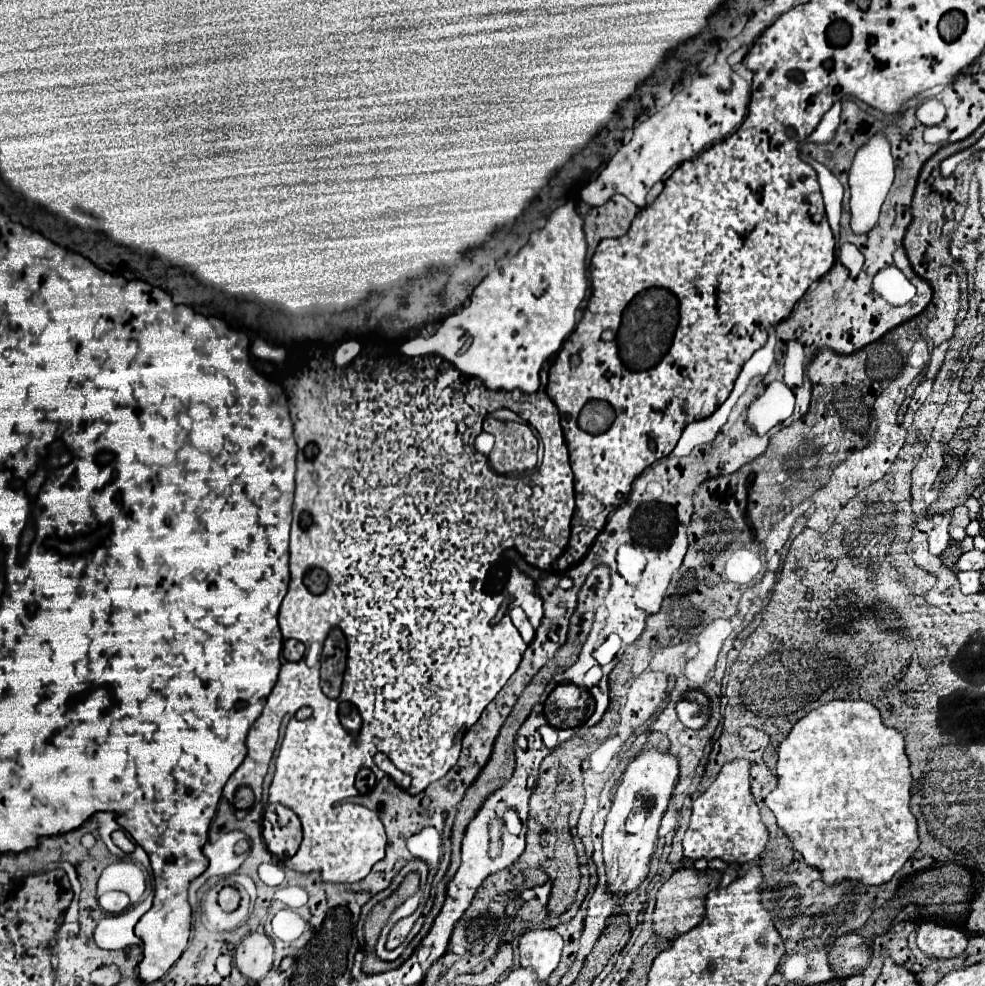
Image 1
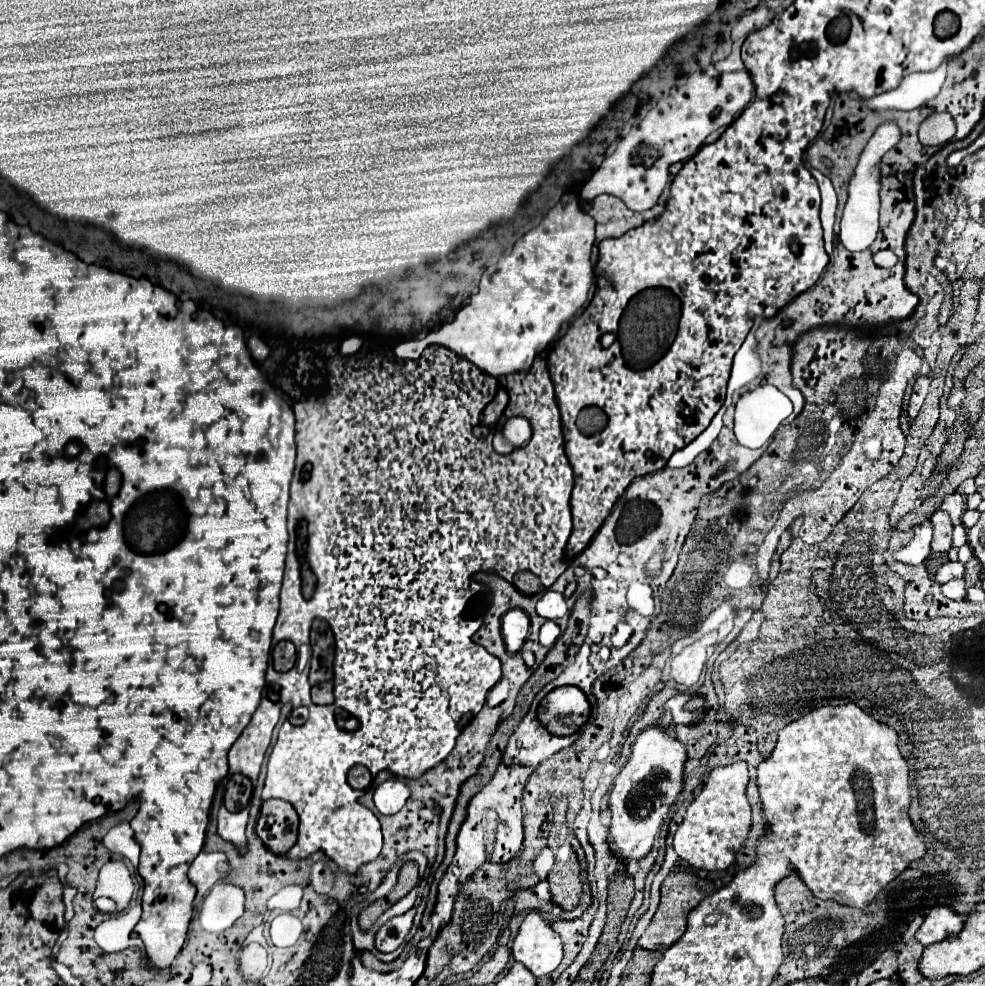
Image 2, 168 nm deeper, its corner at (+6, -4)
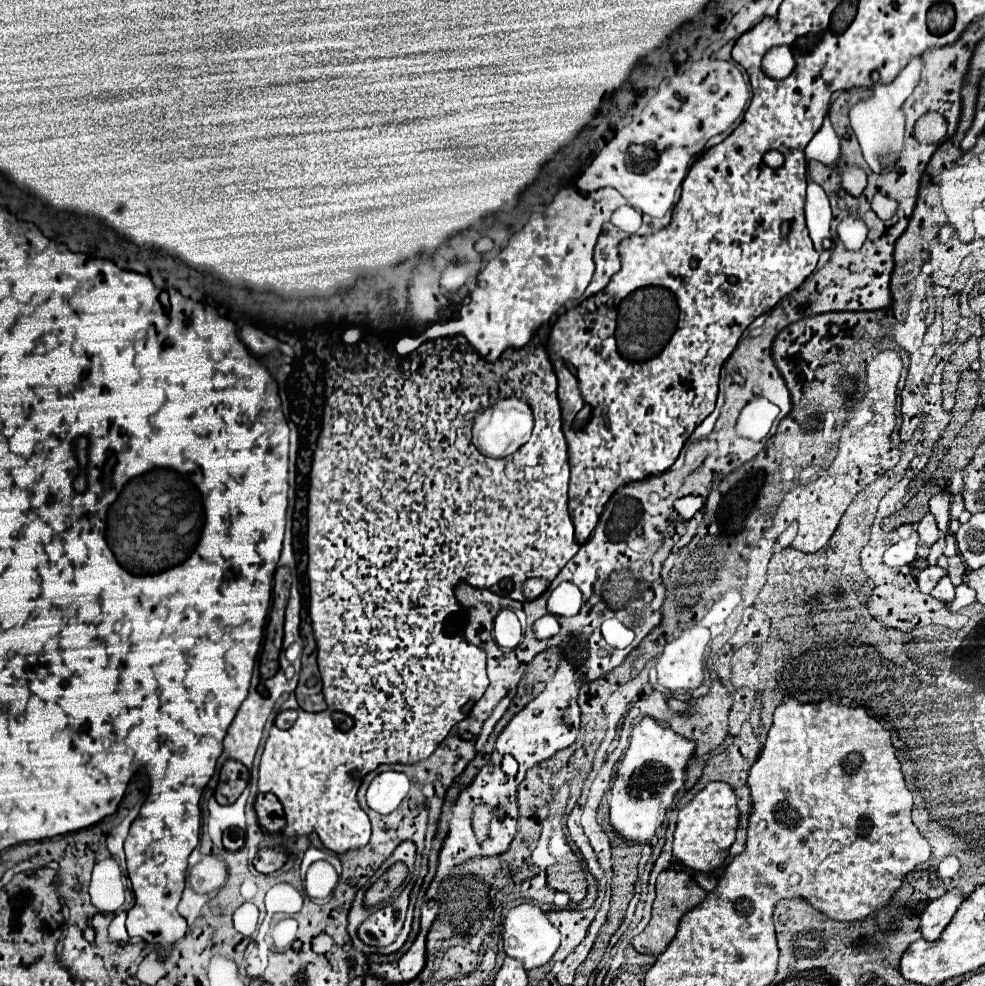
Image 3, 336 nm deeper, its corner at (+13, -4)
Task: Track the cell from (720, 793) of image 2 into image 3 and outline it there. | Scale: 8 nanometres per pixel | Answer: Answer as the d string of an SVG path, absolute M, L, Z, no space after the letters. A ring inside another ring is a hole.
M709 782L701 792L695 794L695 798L685 808L679 810L673 856L695 872L713 872L729 856L729 848L735 842L737 824L739 810L733 788L725 782Z

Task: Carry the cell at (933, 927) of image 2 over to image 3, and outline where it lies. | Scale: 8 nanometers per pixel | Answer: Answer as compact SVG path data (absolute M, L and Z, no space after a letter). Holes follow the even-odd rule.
M949 890L941 898L929 902L929 906L921 914L921 934L927 940L937 940L941 932L951 922L959 904L963 902L963 894L959 890Z

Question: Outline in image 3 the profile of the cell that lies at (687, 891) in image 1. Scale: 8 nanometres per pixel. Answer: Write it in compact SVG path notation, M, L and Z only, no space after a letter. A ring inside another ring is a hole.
M663 870L657 878L657 898L653 902L653 916L651 916L651 922L649 926L631 940L633 948L639 952L639 954L653 954L653 956L659 956L667 946L669 942L673 940L675 932L677 932L677 926L679 926L679 920L685 912L689 912L691 908L695 908L703 898L707 896L707 892L693 880L691 874L687 872L675 872L675 870Z

